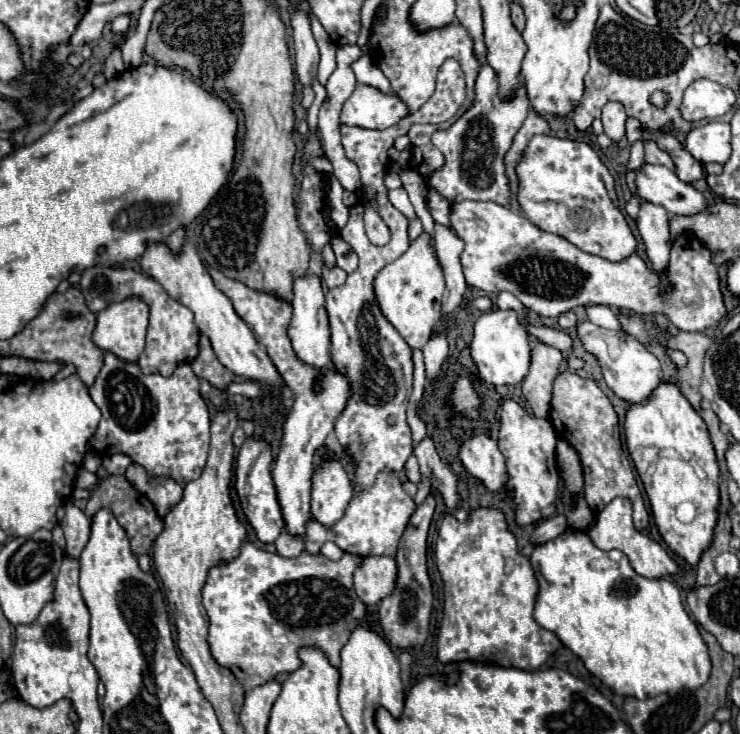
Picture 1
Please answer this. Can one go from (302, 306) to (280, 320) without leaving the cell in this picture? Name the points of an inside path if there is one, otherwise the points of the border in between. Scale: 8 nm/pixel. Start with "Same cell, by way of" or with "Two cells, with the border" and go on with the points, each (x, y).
Two cells, with the border (291, 302), (292, 321), (288, 334), (295, 353), (299, 356), (299, 359), (318, 367), (322, 372), (324, 372), (324, 368), (327, 368), (330, 362)

